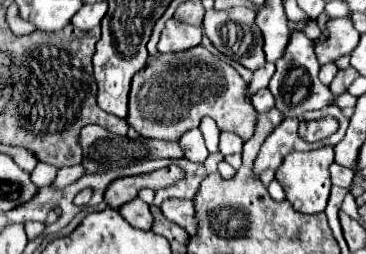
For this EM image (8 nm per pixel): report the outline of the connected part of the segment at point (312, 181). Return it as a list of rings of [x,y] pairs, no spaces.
[[[325,145],[317,151],[309,153],[289,153],[283,161],[283,165],[277,169],[275,179],[285,189],[287,201],[301,211],[301,213],[321,213],[325,211],[329,191],[331,191],[331,179],[329,179],[329,165],[333,163],[333,147]]]

